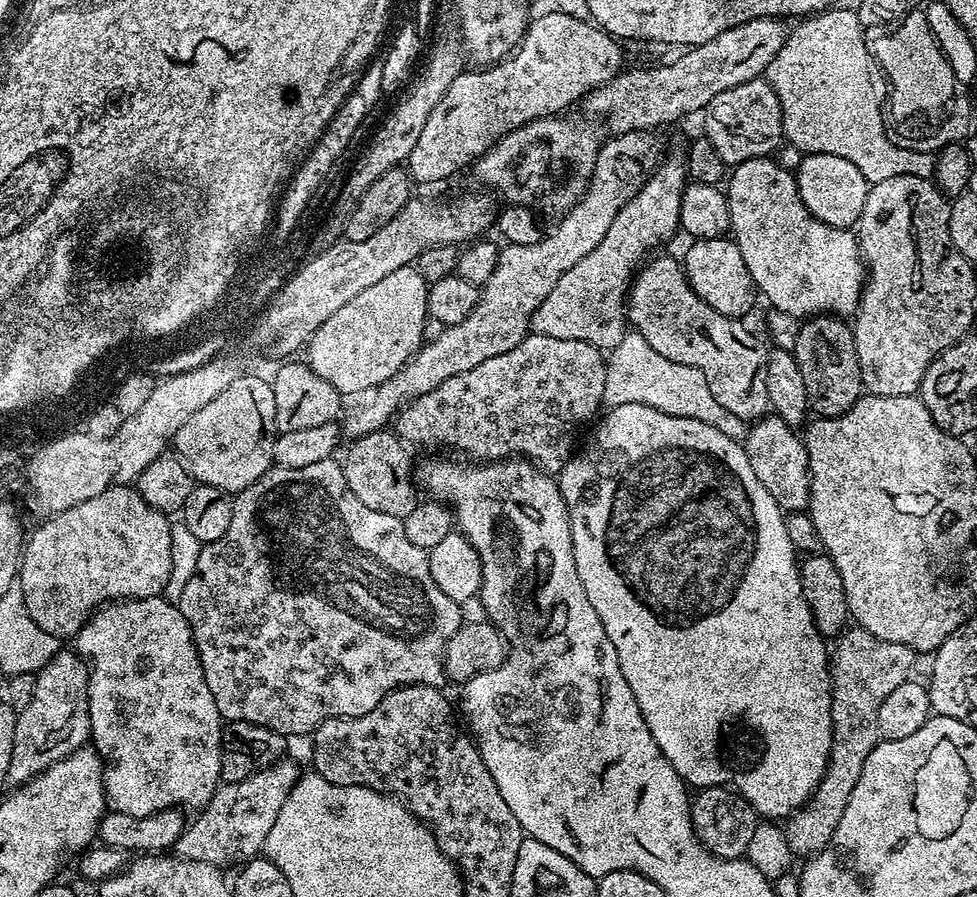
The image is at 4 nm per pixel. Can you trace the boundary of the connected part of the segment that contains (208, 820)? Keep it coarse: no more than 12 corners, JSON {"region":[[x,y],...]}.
{"region":[[283,758],[221,783],[174,845],[217,866],[259,857],[301,775]]}

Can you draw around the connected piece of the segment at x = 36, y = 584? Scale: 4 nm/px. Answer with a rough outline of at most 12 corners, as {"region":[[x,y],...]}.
{"region":[[113,486],[45,519],[18,587],[46,634],[163,593],[172,524]]}

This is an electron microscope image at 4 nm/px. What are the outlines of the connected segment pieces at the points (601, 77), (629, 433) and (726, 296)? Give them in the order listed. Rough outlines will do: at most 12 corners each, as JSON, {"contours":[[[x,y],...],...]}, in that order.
{"contours":[[[560,12],[454,78],[406,161],[417,185],[621,71],[617,37]],[[623,404],[558,473],[654,742],[808,803],[830,648],[743,443]],[[735,239],[691,241],[690,286],[718,314],[744,318],[754,285]]]}

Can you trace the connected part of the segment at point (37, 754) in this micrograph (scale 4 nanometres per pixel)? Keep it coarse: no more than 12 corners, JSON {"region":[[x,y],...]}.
{"region":[[61,650],[35,673],[7,783],[89,739],[88,673]]}

